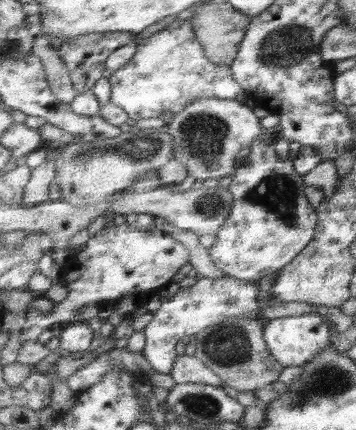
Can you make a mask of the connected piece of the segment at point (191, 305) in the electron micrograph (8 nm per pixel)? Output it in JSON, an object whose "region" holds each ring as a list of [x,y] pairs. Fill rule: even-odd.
{"region":[[[230,276],[218,280],[200,277],[192,288],[181,288],[171,300],[165,300],[159,310],[154,313],[154,319],[144,329],[146,346],[143,352],[156,371],[171,374],[176,361],[181,356],[181,353],[178,353],[178,344],[186,336],[193,338],[203,330],[215,324],[222,324],[225,320],[230,320],[235,316],[251,316],[271,321],[307,314],[318,314],[318,306],[306,302],[270,302],[263,305],[259,301],[257,282],[242,281]]]}

